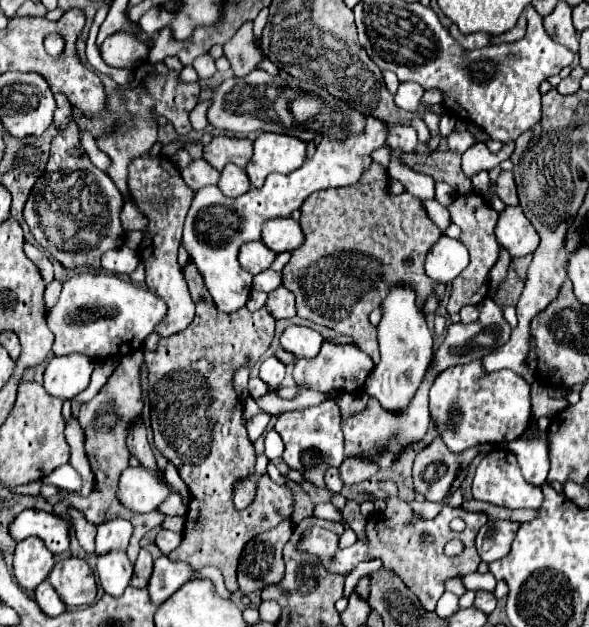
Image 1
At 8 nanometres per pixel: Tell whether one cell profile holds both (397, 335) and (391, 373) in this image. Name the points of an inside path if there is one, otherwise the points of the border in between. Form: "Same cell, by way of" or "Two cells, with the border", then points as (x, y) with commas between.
Same cell, by way of (392, 353)

